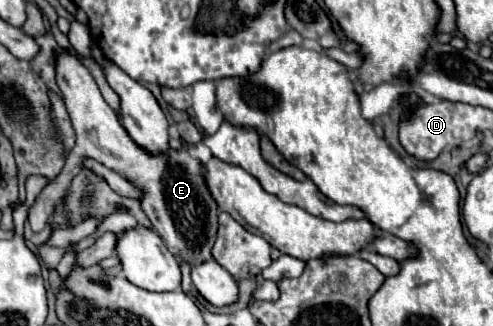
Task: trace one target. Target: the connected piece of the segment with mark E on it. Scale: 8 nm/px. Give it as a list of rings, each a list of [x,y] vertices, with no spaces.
[[[68,50],[54,54],[54,60],[56,60],[56,84],[64,96],[66,110],[72,118],[72,126],[76,132],[76,146],[66,158],[62,172],[38,194],[36,202],[28,210],[28,222],[32,230],[40,232],[46,226],[56,204],[66,194],[68,182],[78,174],[80,160],[94,158],[104,166],[108,166],[110,170],[124,174],[130,182],[136,182],[144,188],[146,192],[142,198],[144,212],[152,220],[156,232],[162,236],[166,246],[178,250],[182,260],[198,264],[212,258],[210,252],[212,252],[212,240],[216,238],[218,204],[212,200],[208,192],[202,164],[194,160],[186,148],[168,150],[160,156],[148,156],[148,152],[132,144],[132,138],[128,136],[128,132],[124,132],[122,124],[118,122],[118,116],[102,98],[100,88],[90,70]]]

